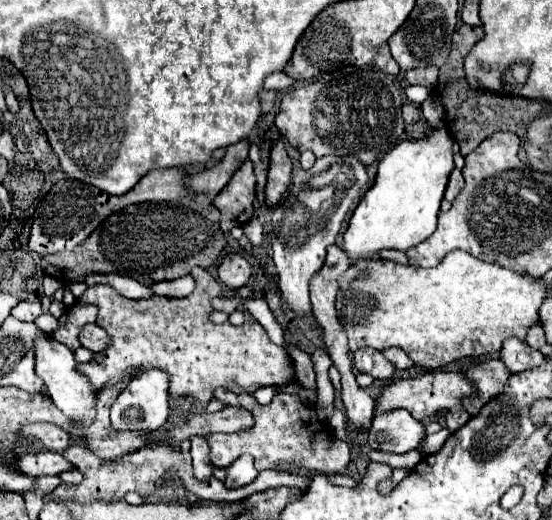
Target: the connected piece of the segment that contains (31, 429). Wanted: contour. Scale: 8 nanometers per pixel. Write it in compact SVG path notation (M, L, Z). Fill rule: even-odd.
M30 423L24 427L24 437L36 437L48 451L64 451L70 445L70 435L50 423Z

